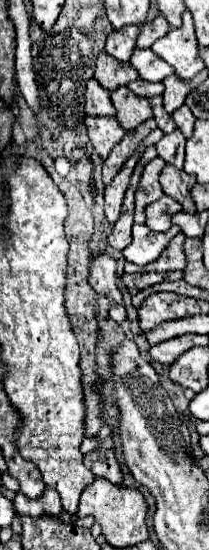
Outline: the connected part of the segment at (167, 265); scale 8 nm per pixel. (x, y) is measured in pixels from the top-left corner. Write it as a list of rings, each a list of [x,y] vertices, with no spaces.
[[[178,233],[170,245],[164,249],[162,257],[158,257],[158,261],[154,263],[148,263],[144,267],[138,267],[134,263],[126,263],[124,265],[124,271],[126,273],[138,273],[138,271],[160,271],[160,273],[168,273],[168,271],[176,271],[176,269],[186,269],[186,255],[184,255],[184,239],[186,235],[184,233]]]

